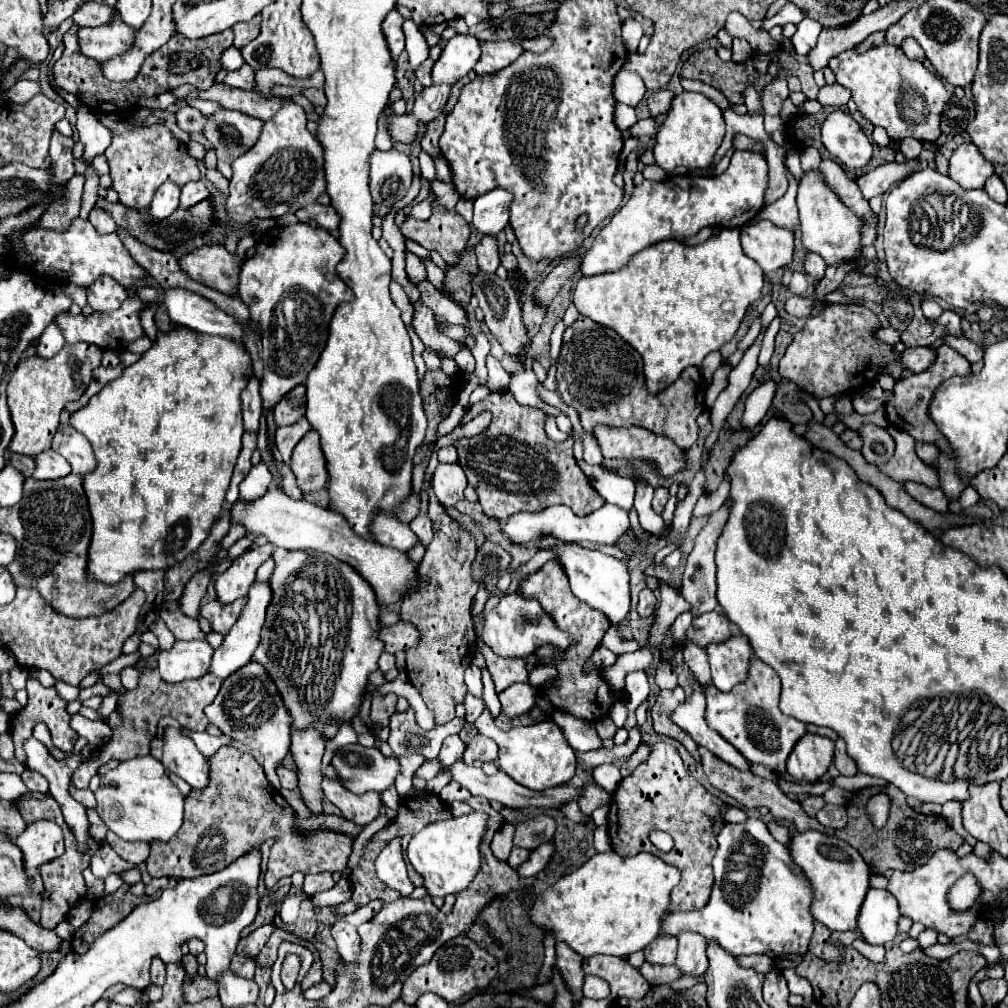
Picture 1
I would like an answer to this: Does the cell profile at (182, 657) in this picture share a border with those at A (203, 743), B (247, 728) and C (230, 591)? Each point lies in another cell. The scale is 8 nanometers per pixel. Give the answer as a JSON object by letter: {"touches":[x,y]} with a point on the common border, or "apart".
{"A":"apart","B":"apart","C":"apart"}

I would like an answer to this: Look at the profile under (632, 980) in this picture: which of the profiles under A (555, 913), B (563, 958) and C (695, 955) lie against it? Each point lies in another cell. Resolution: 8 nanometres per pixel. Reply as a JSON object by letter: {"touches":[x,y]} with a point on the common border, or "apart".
{"A":{"touches":[605,954]},"B":{"touches":[582,967]},"C":"apart"}

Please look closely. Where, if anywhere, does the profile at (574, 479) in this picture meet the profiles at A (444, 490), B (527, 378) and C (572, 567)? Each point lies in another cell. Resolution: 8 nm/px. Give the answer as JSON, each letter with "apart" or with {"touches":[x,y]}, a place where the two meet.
{"A":{"touches":[464,472]},"B":{"touches":[526,405]},"C":"apart"}

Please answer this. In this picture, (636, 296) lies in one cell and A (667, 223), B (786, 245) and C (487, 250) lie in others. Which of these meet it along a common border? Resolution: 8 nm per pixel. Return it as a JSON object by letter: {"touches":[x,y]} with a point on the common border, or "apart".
{"A":{"touches":[631,257]},"B":{"touches":[747,255]},"C":"apart"}

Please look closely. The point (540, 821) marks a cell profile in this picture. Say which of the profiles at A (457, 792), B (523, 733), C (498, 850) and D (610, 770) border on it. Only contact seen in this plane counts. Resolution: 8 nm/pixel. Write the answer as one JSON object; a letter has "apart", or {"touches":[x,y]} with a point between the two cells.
{"A":"apart","B":"apart","C":{"touches":[512,836]},"D":"apart"}

